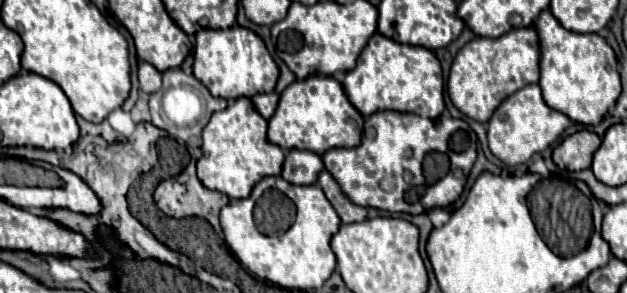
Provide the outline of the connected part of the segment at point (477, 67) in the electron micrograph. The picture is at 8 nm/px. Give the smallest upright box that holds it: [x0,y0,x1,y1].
[447,28,539,124]

